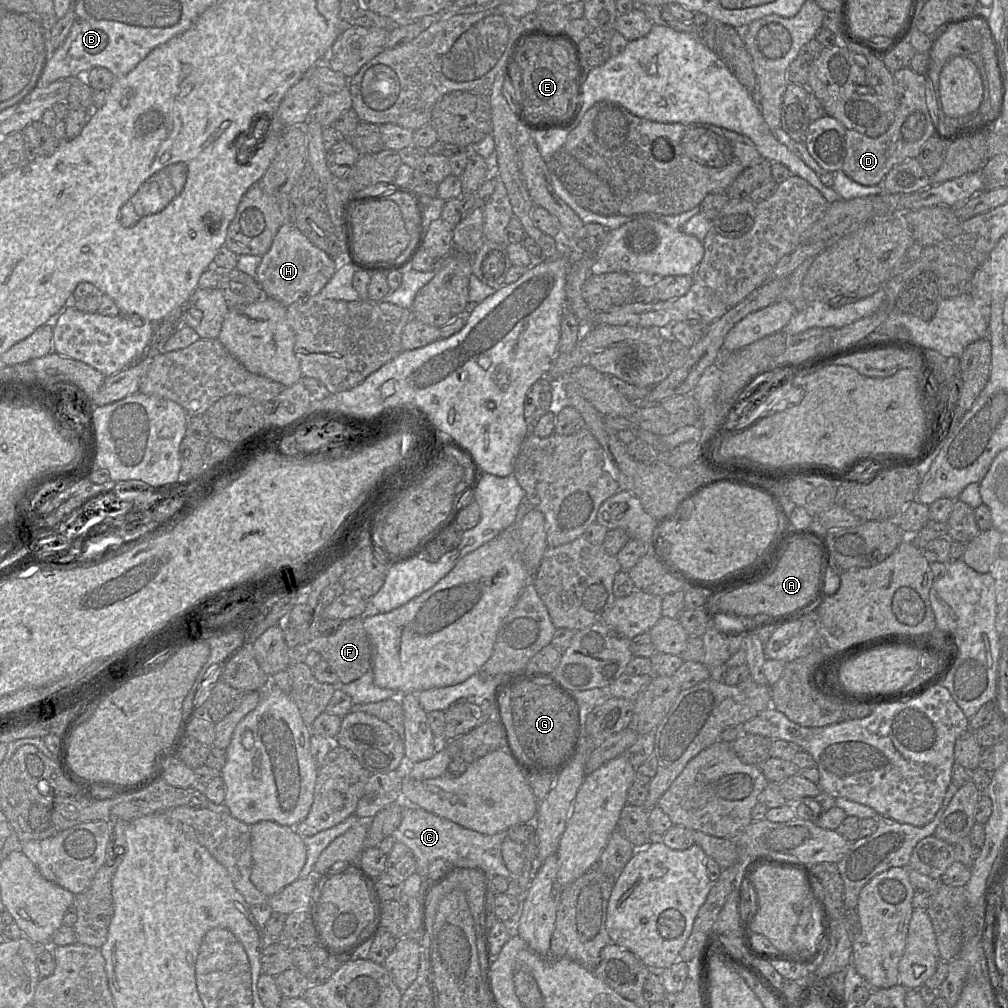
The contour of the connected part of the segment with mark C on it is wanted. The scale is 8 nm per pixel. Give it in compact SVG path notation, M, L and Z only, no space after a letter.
M404 803L403 818L393 832L393 838L396 842L401 842L405 844L414 854L416 861L416 873L420 875L422 882L421 888L418 894L419 897L423 894L423 897L420 902L420 910L422 912L423 919L423 910L427 903L430 891L435 885L434 879L429 879L428 877L428 867L435 859L441 858L447 861L453 869L462 869L462 868L474 868L479 873L483 874L486 878L492 878L494 876L503 876L505 878L510 878L511 873L507 869L501 853L501 845L503 841L507 838L506 831L498 832L493 835L483 835L479 832L464 828L448 819L439 817L431 812L428 812L417 806L411 806Z

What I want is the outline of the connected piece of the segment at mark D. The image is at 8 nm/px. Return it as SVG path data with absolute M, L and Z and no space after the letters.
M905 67L893 72L898 93L898 107L889 129L877 138L871 138L852 129L845 131L846 155L844 173L855 182L864 186L881 184L887 173L907 159L917 158L926 141L935 135L934 124L926 99L925 75Z

